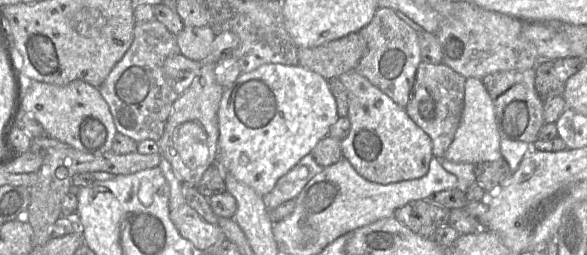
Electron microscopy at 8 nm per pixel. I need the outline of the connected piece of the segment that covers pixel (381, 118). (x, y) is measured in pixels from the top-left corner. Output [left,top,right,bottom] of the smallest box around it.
[339,70,433,184]

